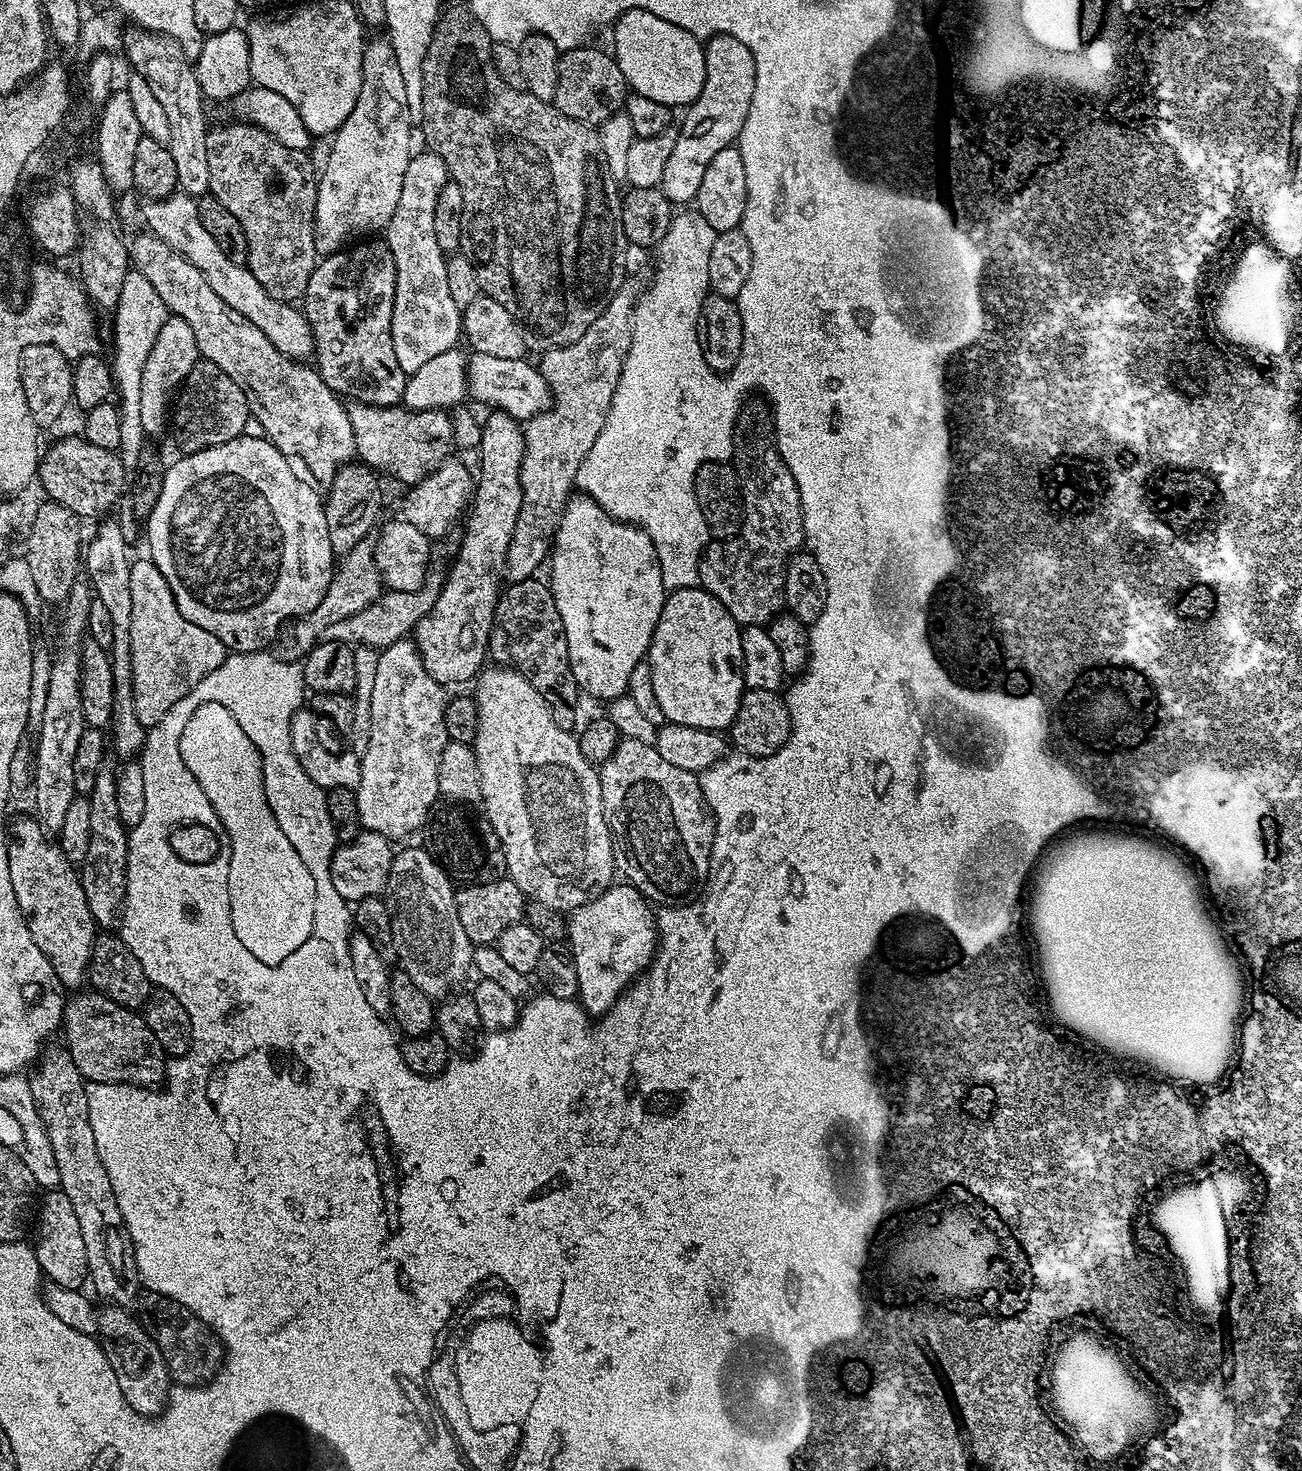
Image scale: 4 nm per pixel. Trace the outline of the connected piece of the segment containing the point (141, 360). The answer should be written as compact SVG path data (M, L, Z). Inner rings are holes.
M135 270L129 271L126 282L122 286L120 301L116 304L114 317L116 317L116 349L110 355L110 363L114 373L114 382L118 387L118 400L122 405L120 417L122 418L122 438L127 447L139 449L140 443L146 440L142 426L142 409L138 402L142 402L142 366L146 366L146 354L150 354L150 346L154 346L157 325L148 324L148 316L152 316L164 308L162 298L142 278L142 274Z

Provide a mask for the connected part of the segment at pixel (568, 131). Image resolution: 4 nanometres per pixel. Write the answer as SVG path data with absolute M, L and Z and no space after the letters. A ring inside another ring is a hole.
M457 6L443 13L440 19L436 21L436 26L432 30L432 41L430 46L426 50L426 58L424 59L424 65L422 66L422 82L424 83L424 89L422 90L422 106L424 107L424 114L422 117L422 125L424 124L424 140L431 151L437 152L439 156L444 160L444 164L448 168L448 175L460 188L462 192L462 202L464 203L464 213L460 219L460 234L462 237L462 248L466 255L472 259L476 264L478 270L478 278L480 279L480 286L483 295L494 298L494 302L502 302L502 306L506 306L506 310L510 310L510 314L515 318L529 333L532 332L538 339L544 343L544 346L548 348L561 348L567 344L573 344L578 342L578 338L582 338L582 334L586 334L586 330L590 330L590 326L594 326L594 322L598 322L598 314L602 314L602 310L606 310L606 306L610 306L610 302L614 298L616 291L626 283L626 276L624 276L624 267L628 264L628 251L630 251L630 245L626 234L622 230L620 225L620 217L614 211L614 204L608 201L608 196L604 193L604 176L606 177L606 165L602 159L602 153L600 150L600 134L599 131L591 124L583 124L578 122L574 118L570 118L566 114L562 114L556 107L554 107L547 100L539 100L534 98L526 90L519 88L511 88L506 82L502 82L502 78L498 74L498 70L491 62L492 49L490 45L493 43L488 31L482 26L482 22L478 22L472 16L471 12L463 6Z

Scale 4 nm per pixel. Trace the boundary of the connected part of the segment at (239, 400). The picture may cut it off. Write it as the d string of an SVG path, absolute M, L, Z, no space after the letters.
M201 358L186 374L175 397L174 407L170 412L170 432L176 435L180 443L180 452L187 454L198 450L212 449L222 442L230 442L243 435L250 413L246 394L223 370L218 370L214 362Z

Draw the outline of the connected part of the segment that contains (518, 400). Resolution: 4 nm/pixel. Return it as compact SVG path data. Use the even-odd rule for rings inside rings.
M476 352L475 355L469 359L466 373L471 399L481 400L484 404L492 404L488 406L495 406L501 411L509 412L515 420L521 422L527 422L540 412L545 412L553 401L552 391L548 389L548 383L542 378L539 367L537 367L535 363L528 363L529 361L527 359L494 358L490 354Z

